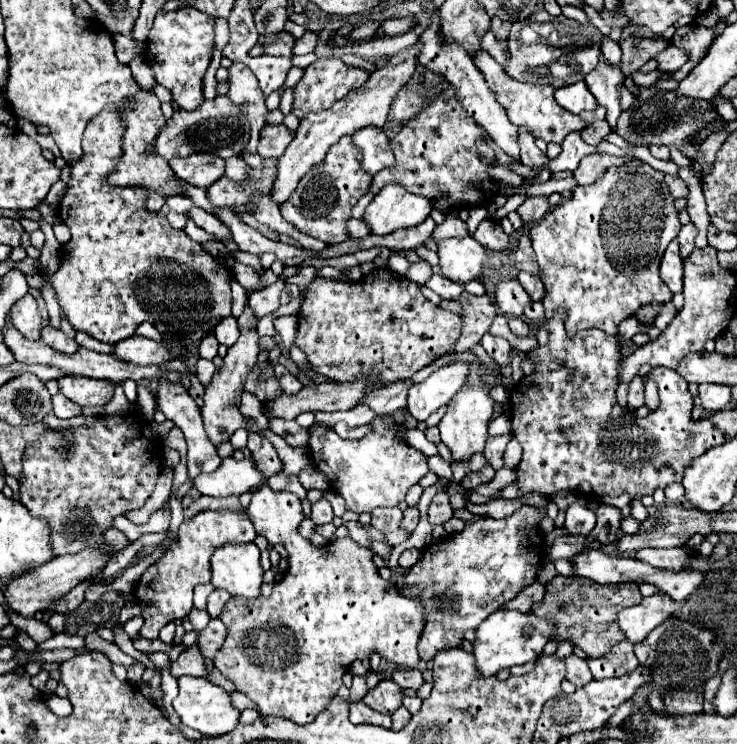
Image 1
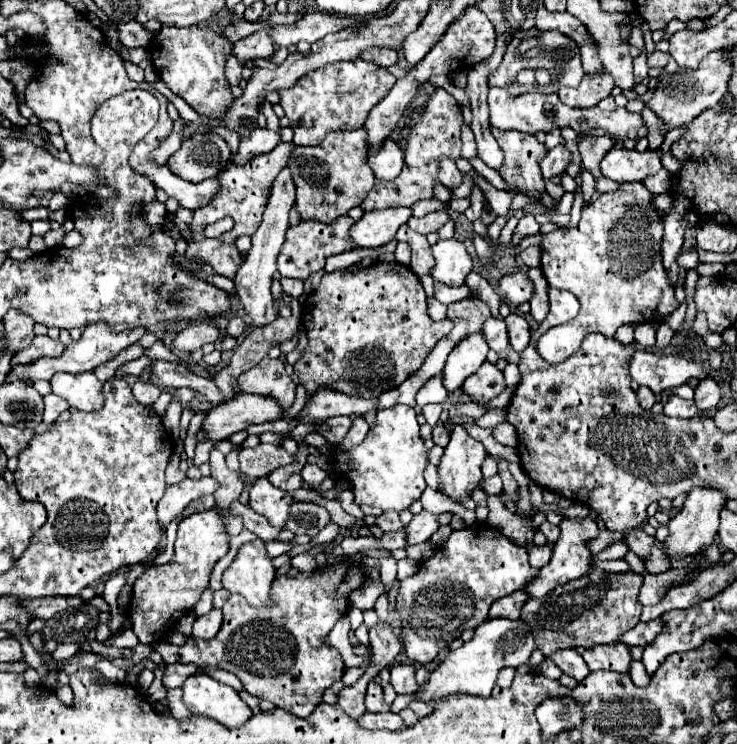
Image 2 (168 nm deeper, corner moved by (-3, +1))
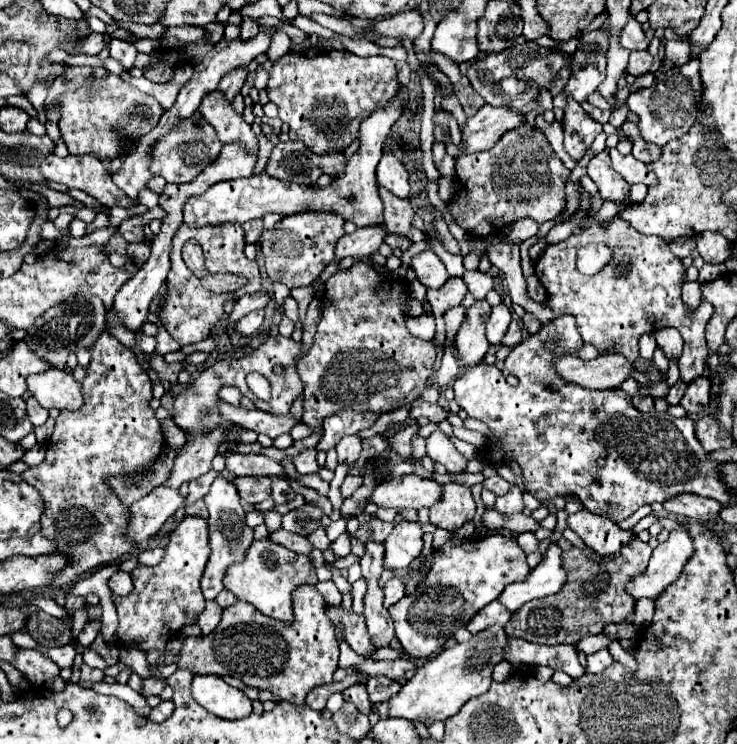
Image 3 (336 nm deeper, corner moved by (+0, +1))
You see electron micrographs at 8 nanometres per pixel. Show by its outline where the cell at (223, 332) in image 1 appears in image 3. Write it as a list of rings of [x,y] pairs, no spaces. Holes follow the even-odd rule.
[[[252,311],[252,313],[248,313],[244,319],[240,319],[234,329],[236,329],[242,337],[250,337],[250,335],[256,335],[256,333],[260,331],[262,321],[264,321],[264,311]]]

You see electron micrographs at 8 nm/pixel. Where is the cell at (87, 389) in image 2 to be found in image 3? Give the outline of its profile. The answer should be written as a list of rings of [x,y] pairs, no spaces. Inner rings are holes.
[[[52,367],[36,377],[28,377],[28,391],[46,409],[78,411],[84,405],[80,383],[62,369]]]

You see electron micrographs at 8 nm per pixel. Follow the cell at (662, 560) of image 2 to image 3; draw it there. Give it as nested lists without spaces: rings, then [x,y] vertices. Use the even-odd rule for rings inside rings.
[[[638,537],[632,539],[632,545],[624,547],[618,555],[612,555],[602,565],[592,563],[588,555],[578,547],[564,551],[564,569],[568,573],[564,587],[556,595],[532,599],[524,607],[514,611],[510,623],[504,627],[506,633],[510,637],[540,645],[576,645],[582,637],[602,633],[610,623],[624,623],[626,617],[634,613],[634,597],[626,593],[626,585],[636,575],[644,573],[650,555],[652,547],[648,543],[642,543]]]

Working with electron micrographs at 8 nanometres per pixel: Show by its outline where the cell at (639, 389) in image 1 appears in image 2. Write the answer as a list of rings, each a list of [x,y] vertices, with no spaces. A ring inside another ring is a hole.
[[[639,387],[637,389],[637,399],[639,399],[639,405],[643,409],[651,409],[655,405],[655,395],[653,395],[653,391],[649,387]]]

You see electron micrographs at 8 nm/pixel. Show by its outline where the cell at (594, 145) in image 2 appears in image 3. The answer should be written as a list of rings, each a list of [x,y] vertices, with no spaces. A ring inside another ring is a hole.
[[[606,151],[594,155],[590,159],[586,171],[588,171],[588,177],[596,183],[602,199],[628,201],[628,197],[626,197],[628,183],[618,173],[614,173],[614,169],[610,167],[610,157]]]

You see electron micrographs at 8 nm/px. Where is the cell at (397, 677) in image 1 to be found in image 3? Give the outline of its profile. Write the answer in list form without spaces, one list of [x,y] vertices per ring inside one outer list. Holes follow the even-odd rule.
[[[376,675],[376,677],[368,677],[368,695],[370,695],[370,701],[372,703],[382,703],[382,701],[388,701],[392,699],[398,691],[400,691],[400,683],[394,681],[394,679],[388,679],[388,677],[382,677],[382,675]]]

